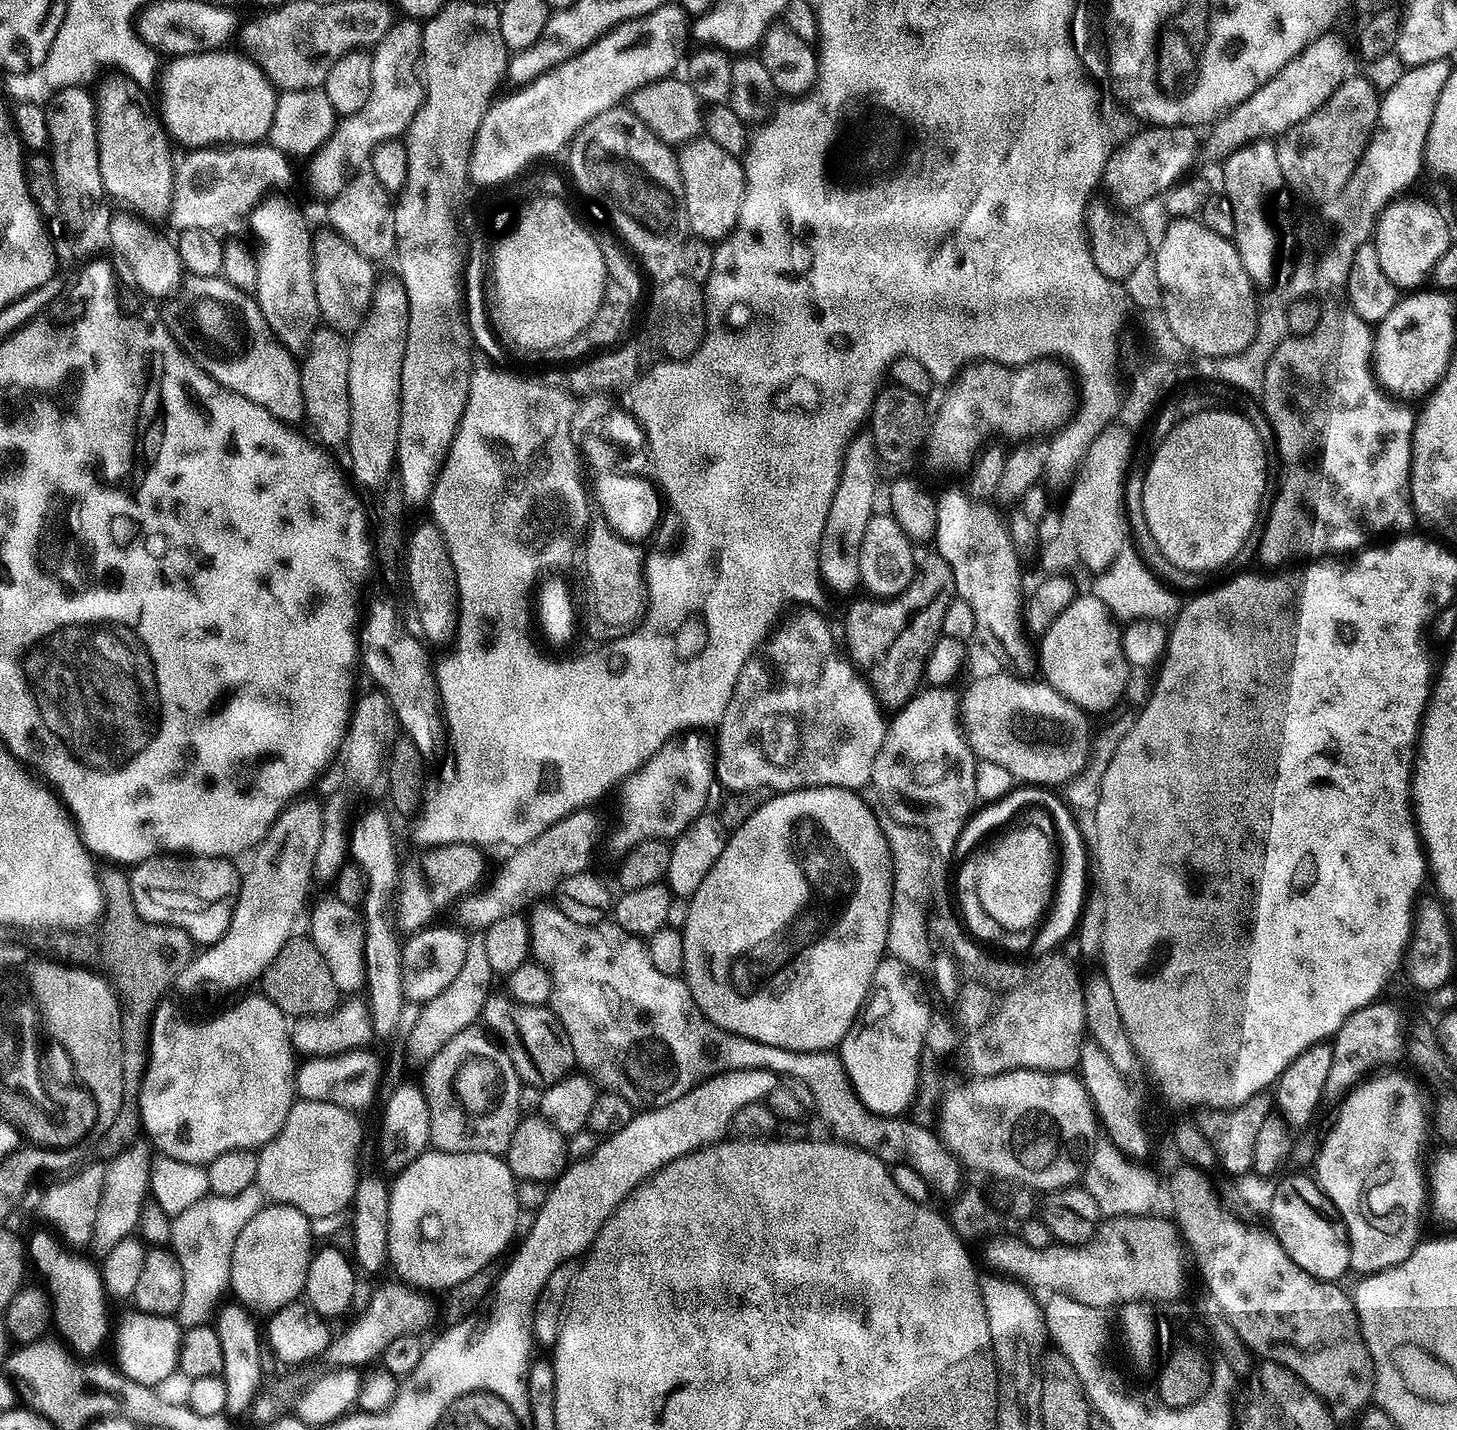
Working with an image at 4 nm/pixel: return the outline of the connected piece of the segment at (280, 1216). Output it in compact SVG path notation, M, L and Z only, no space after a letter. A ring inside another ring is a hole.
M269 1203L260 1209L234 1242L230 1262L230 1292L253 1313L271 1314L303 1297L306 1274L312 1261L313 1221L294 1206Z

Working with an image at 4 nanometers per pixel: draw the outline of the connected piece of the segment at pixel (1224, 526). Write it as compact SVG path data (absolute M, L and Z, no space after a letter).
M1205 410L1187 416L1167 431L1152 461L1144 468L1142 510L1146 514L1146 526L1150 526L1150 534L1154 534L1154 542L1158 542L1158 550L1162 550L1174 566L1197 574L1216 572L1226 567L1243 550L1252 531L1253 536L1257 531L1262 516L1260 503L1268 484L1268 452L1264 449L1264 440L1240 412Z

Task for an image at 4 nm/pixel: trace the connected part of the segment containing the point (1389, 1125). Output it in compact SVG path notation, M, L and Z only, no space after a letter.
M1396 1070L1367 1079L1343 1099L1344 1113L1337 1118L1324 1145L1321 1148L1319 1145L1314 1156L1314 1179L1327 1194L1331 1207L1340 1211L1339 1219L1348 1231L1353 1273L1371 1274L1398 1266L1410 1258L1422 1240L1420 1215L1426 1212L1426 1174L1422 1164L1420 1168L1420 1146L1424 1142L1424 1135L1430 1132L1430 1120L1424 1117L1424 1104L1412 1082L1413 1077L1392 1071Z

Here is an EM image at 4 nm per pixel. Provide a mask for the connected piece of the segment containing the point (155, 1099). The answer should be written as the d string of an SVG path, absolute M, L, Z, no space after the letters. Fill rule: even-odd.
M263 994L248 996L245 1000L238 1001L233 1008L226 1009L221 1016L216 1016L213 1020L204 1020L201 1024L191 1024L190 1021L183 1020L180 1017L179 1010L168 1003L160 1003L152 1016L152 1031L148 1045L148 1068L144 1071L144 1080L140 1083L139 1091L140 1123L146 1136L148 1132L149 1138L147 1137L147 1139L154 1145L155 1151L170 1158L178 1158L178 1162L190 1162L191 1164L206 1166L211 1160L218 1158L218 1154L226 1154L226 1150L238 1150L239 1148L256 1150L270 1143L278 1134L278 1130L282 1130L282 1122L286 1122L286 1114L290 1114L292 1101L298 1096L296 1091L298 1056L292 1047L289 1017L285 1016L280 1005L275 1004Z

